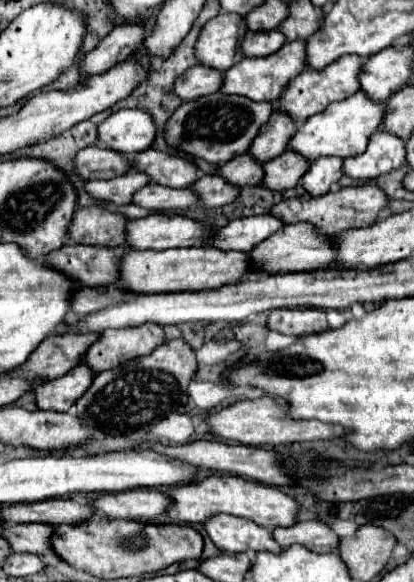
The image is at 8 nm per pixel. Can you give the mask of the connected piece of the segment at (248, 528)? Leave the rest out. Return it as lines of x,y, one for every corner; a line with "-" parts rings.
218,513
206,519
204,527
212,543
228,553
240,553
246,549
270,553
282,551
280,545
272,541
272,533
268,529
252,525
252,521
244,521
240,517
228,517
224,513

